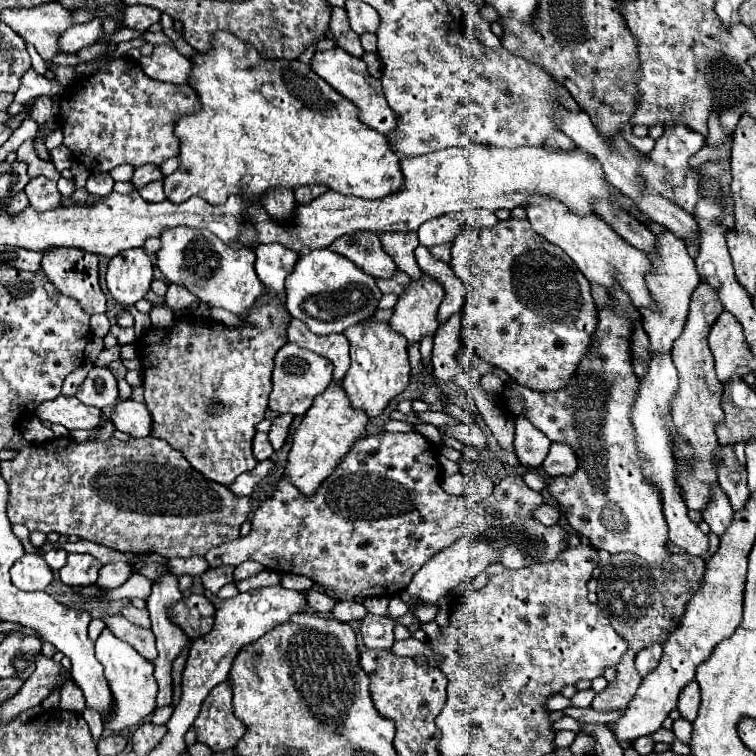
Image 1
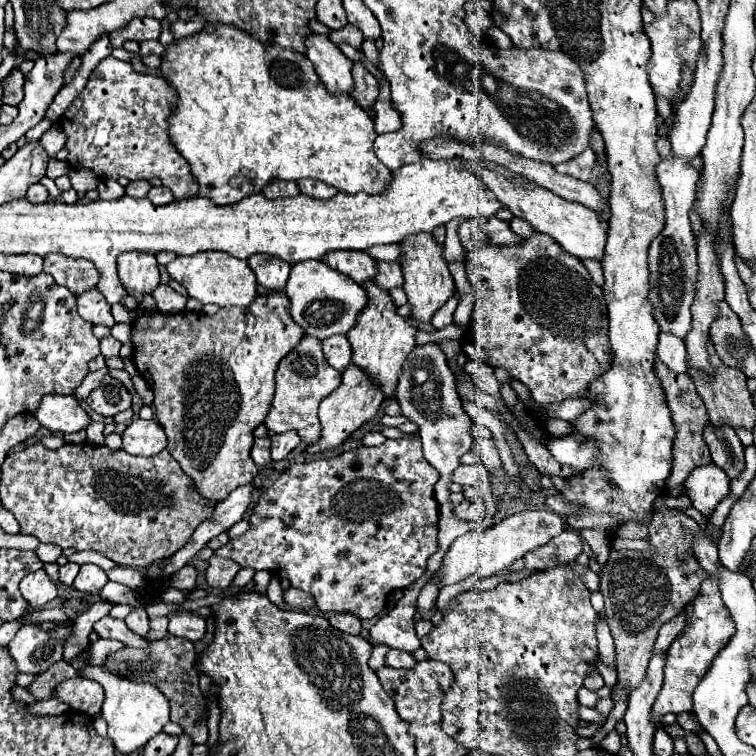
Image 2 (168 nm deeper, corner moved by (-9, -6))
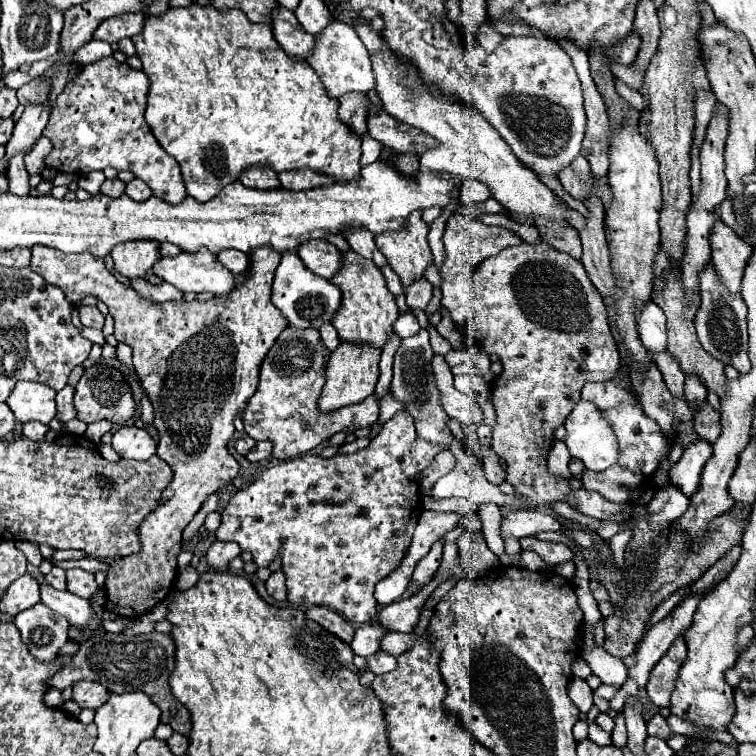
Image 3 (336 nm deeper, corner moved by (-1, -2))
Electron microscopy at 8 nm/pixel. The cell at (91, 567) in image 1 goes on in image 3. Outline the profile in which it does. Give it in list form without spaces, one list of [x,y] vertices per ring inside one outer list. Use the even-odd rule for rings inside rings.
[[[67,569],[67,589],[79,597],[89,599],[97,591],[95,575],[83,569]]]

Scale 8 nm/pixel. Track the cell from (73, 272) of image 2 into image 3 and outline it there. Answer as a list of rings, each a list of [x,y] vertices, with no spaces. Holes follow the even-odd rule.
[[[33,247],[31,251],[33,251],[31,269],[37,271],[47,283],[57,285],[73,305],[77,305],[87,295],[95,295],[99,301],[103,301],[109,307],[109,313],[115,319],[115,337],[119,343],[125,343],[133,349],[133,365],[155,407],[153,423],[159,431],[157,455],[163,461],[167,461],[167,465],[175,473],[173,481],[163,491],[159,509],[151,513],[147,521],[143,521],[143,525],[139,527],[141,551],[137,555],[117,559],[111,565],[111,571],[105,581],[105,591],[107,591],[105,609],[115,615],[135,619],[151,611],[171,593],[171,587],[175,585],[177,555],[181,551],[183,529],[201,509],[207,495],[223,489],[239,473],[239,463],[227,447],[235,433],[233,421],[245,411],[247,401],[255,395],[259,385],[261,363],[267,351],[273,347],[275,339],[287,327],[287,319],[283,319],[283,313],[275,309],[271,303],[273,275],[281,261],[281,255],[275,255],[271,247],[259,247],[259,251],[251,255],[251,271],[247,273],[247,281],[243,285],[237,285],[235,291],[227,297],[211,299],[205,303],[201,301],[187,303],[183,299],[169,303],[153,303],[149,299],[139,297],[135,289],[119,283],[115,275],[105,269],[103,261],[95,259],[93,255],[87,253],[63,255],[61,251],[51,251],[51,247]]]

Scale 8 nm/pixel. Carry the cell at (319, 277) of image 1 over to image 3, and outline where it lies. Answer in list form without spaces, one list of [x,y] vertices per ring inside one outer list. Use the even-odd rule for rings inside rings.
[[[283,255],[275,271],[271,301],[285,315],[291,327],[319,329],[323,323],[329,323],[335,317],[341,305],[341,289],[335,287],[329,279],[323,279],[321,275],[309,271],[297,255]]]

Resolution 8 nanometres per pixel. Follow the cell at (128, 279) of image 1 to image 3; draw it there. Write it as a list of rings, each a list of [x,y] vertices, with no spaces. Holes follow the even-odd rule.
[[[127,241],[123,245],[115,245],[111,251],[111,257],[115,261],[115,269],[121,275],[129,279],[145,277],[145,273],[159,259],[159,243]]]

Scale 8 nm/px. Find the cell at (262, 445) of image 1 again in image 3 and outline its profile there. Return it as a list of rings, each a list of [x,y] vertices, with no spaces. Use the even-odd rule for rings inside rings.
[[[243,435],[241,439],[235,441],[235,451],[237,451],[239,455],[247,455],[247,453],[255,447],[255,443],[257,443],[255,439],[251,439],[249,435]]]

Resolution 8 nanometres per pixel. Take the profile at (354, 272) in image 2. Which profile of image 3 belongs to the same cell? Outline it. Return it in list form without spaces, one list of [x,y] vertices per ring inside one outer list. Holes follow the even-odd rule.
[[[319,239],[303,243],[297,255],[307,265],[307,269],[323,275],[325,279],[331,279],[343,267],[343,253],[333,243],[319,243]]]

